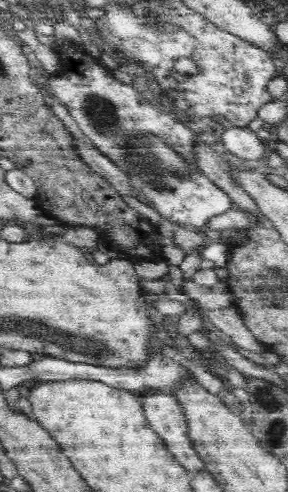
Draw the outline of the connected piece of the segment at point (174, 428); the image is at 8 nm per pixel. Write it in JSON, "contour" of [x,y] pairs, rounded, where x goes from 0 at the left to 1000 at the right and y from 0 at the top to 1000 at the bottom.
{"contour":[[[524,797],[486,811],[521,868],[569,892],[569,904],[604,921],[611,937],[674,961],[708,955],[708,939],[660,892],[653,856],[625,831],[625,817],[576,797]]]}

